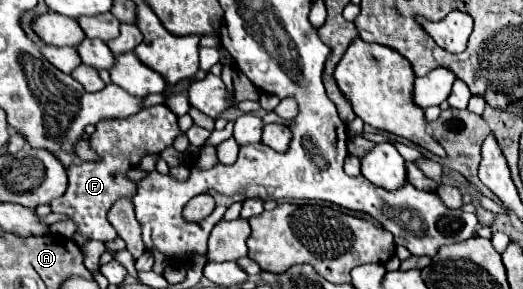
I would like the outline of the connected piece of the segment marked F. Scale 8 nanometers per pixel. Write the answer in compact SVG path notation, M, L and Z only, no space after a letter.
M166 104L144 108L136 116L128 116L124 120L114 118L98 122L96 132L90 136L90 146L100 156L100 160L72 164L68 168L68 190L64 196L52 200L52 212L68 216L78 226L78 234L86 240L116 240L116 230L112 224L108 224L108 210L120 198L132 200L138 188L138 184L126 174L134 170L146 154L158 154L172 146L180 134L182 130L178 126L178 116Z

